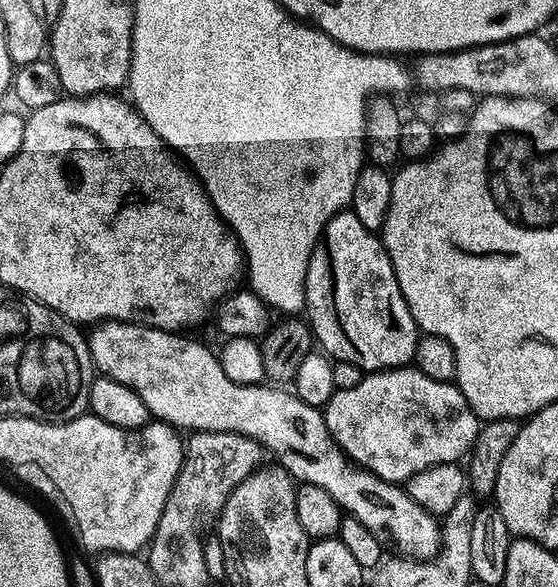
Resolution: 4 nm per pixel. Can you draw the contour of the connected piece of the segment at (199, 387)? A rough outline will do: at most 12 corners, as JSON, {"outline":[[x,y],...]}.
{"outline":[[105,320],[95,371],[177,430],[233,432],[401,557],[441,525],[345,456],[295,391],[226,378],[187,335]]}

